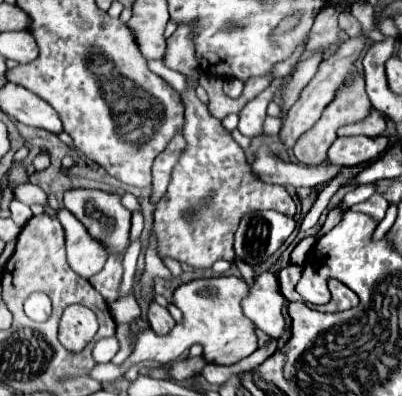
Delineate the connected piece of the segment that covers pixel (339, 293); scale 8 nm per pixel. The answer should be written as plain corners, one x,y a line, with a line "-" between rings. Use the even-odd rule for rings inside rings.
330,279
328,288
332,292
332,300
324,306
318,306
320,312
340,312
340,310
348,310
348,308
356,307
359,304
359,298
346,284
342,284
340,280

